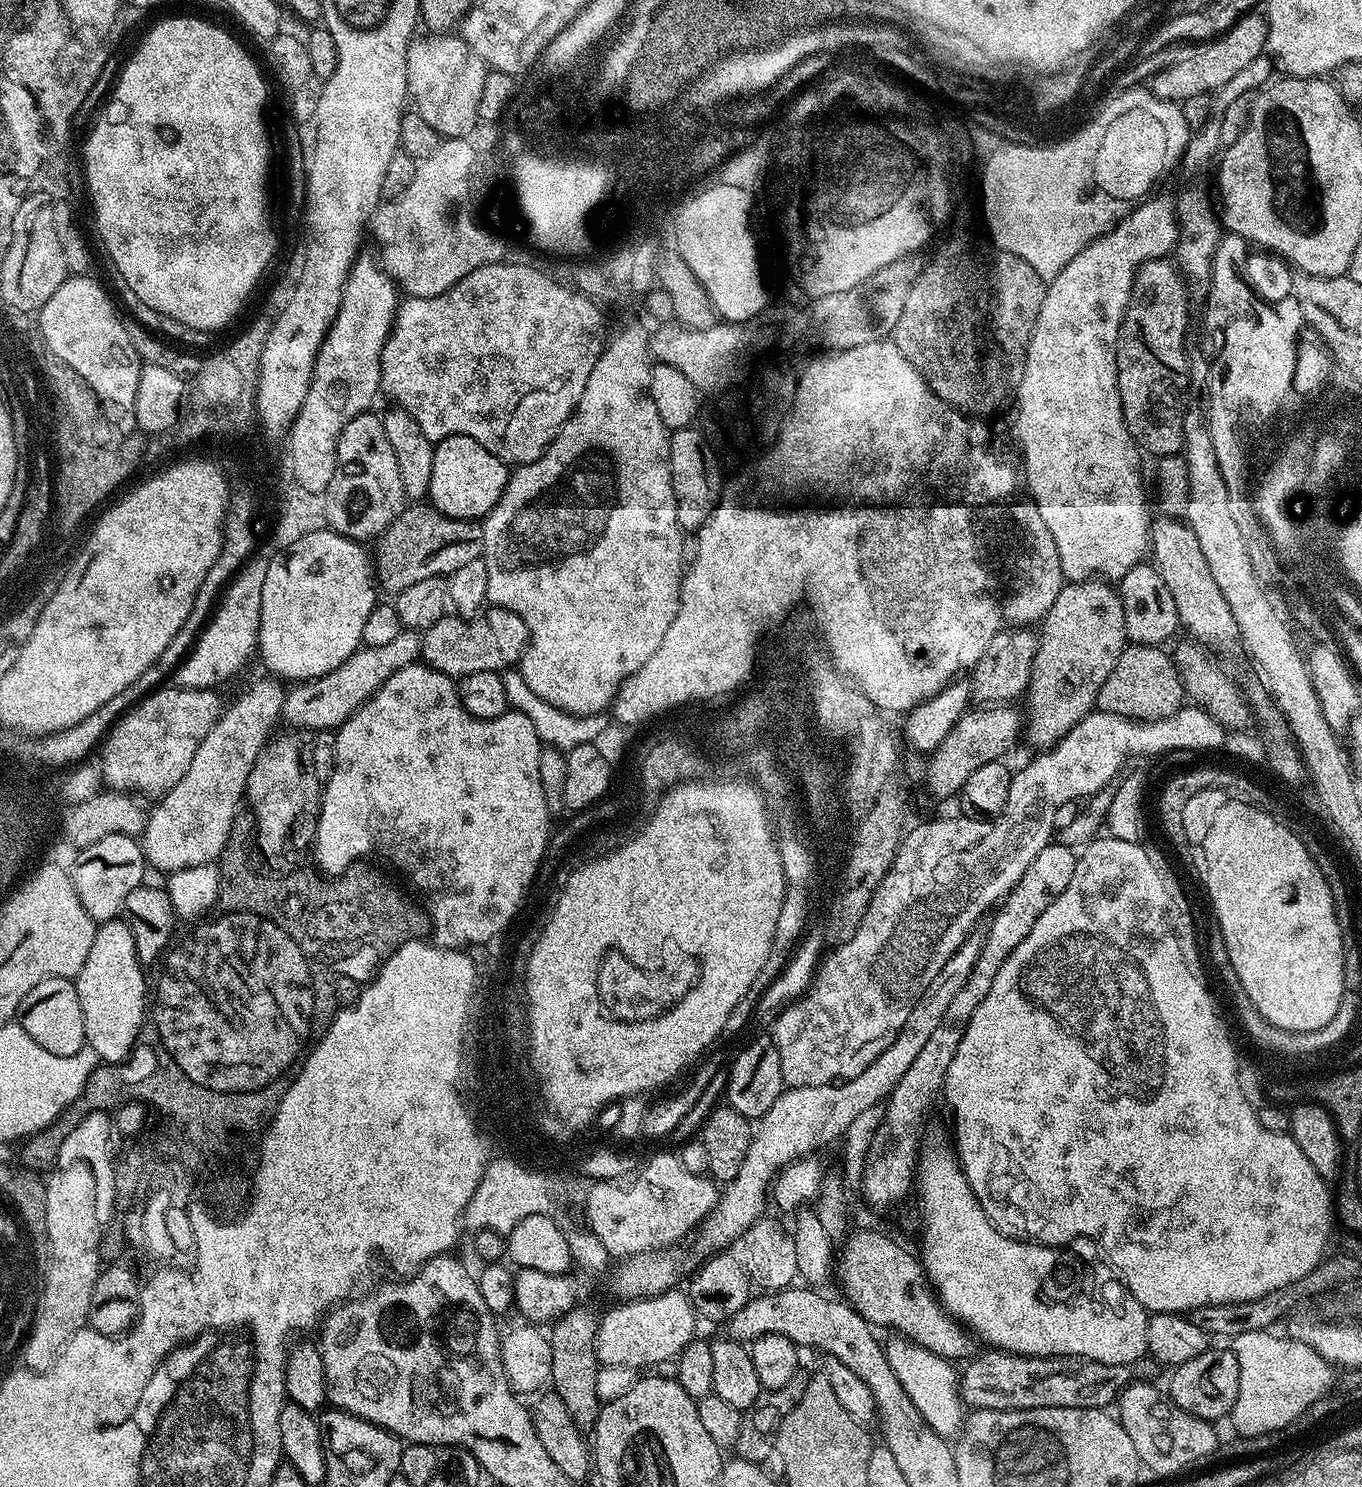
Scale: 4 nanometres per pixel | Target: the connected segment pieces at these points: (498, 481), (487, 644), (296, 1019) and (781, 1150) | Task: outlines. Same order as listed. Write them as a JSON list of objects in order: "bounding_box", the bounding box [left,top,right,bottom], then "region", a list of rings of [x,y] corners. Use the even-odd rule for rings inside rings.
[{"bounding_box":[427,436,509,521],"region":[[[448,436],[434,447],[434,470],[430,470],[427,499],[443,516],[479,521],[502,498],[509,475],[509,465],[490,454],[486,446],[478,446],[474,438]]]},{"bounding_box":[420,614,505,678],"region":[[[446,614],[441,620],[434,622],[434,626],[423,629],[420,642],[423,663],[453,678],[479,672],[500,672],[505,667],[500,636],[486,621],[480,619]]]},{"bounding_box":[159,913,314,1088],"region":[[[227,913],[217,915],[215,919],[205,919],[200,922],[205,924],[198,925],[176,949],[173,947],[163,957],[164,966],[160,972],[164,977],[162,1014],[159,1015],[160,1028],[163,1029],[164,1038],[168,1041],[173,1055],[180,1060],[180,1064],[184,1065],[189,1076],[195,1077],[203,1084],[211,1085],[212,1088],[252,1088],[257,1084],[263,1084],[266,1080],[271,1080],[292,1055],[300,1060],[305,1051],[304,1043],[314,1029],[314,1022],[308,1018],[308,1004],[312,1004],[312,1000],[308,1000],[308,972],[304,972],[304,960],[300,960],[300,952],[296,952],[296,948],[292,948],[292,944],[288,944],[288,940],[284,940],[284,936],[280,936],[280,932],[272,928],[272,924],[264,924],[264,920],[256,920],[256,916],[229,916]]]},{"bounding_box":[695,930,983,1258],"region":[[[974,930],[966,937],[962,946],[950,958],[950,962],[946,962],[946,966],[938,970],[938,978],[934,978],[934,982],[930,982],[930,986],[918,998],[898,1038],[894,1038],[894,1042],[882,1054],[878,1054],[878,1058],[870,1062],[870,1066],[862,1070],[862,1074],[858,1074],[853,1080],[822,1086],[785,1087],[774,1106],[758,1120],[750,1150],[746,1150],[746,1162],[742,1162],[742,1170],[738,1170],[738,1174],[725,1187],[728,1189],[719,1193],[715,1208],[698,1229],[695,1240],[697,1239],[696,1248],[701,1252],[701,1257],[707,1258],[732,1246],[728,1244],[736,1244],[747,1229],[765,1215],[764,1196],[766,1200],[766,1193],[785,1164],[815,1153],[812,1152],[815,1148],[820,1148],[831,1140],[839,1141],[850,1122],[854,1122],[854,1118],[858,1118],[862,1110],[870,1110],[870,1106],[887,1101],[894,1086],[898,1086],[902,1074],[910,1070],[914,1058],[918,1058],[918,1053],[926,1047],[926,1042],[930,1034],[934,1034],[938,1022],[942,1022],[942,1014],[946,1014],[954,994],[958,994],[958,990],[962,990],[966,983],[966,978],[970,978],[974,971],[974,962],[978,962],[978,954],[982,954],[983,945],[983,931]]]}]

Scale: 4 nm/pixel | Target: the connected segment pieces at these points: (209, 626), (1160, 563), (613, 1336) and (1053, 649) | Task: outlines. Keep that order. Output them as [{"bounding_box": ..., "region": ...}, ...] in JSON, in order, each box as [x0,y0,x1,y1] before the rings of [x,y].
[{"bounding_box":[178,558,268,689],"region":[[[252,558],[235,573],[236,581],[223,589],[218,607],[196,637],[194,647],[179,665],[178,680],[181,688],[219,689],[248,659],[253,659],[260,635],[260,611],[262,610],[262,582],[266,582],[268,560]]]},{"bounding_box":[1150,515,1240,653],"region":[[[1157,515],[1150,529],[1150,552],[1151,555],[1156,555],[1154,563],[1175,596],[1183,631],[1188,631],[1193,641],[1217,653],[1224,652],[1235,644],[1237,647],[1240,640],[1238,622],[1234,622],[1230,602],[1226,602],[1222,590],[1218,590],[1218,582],[1214,582],[1214,574],[1210,574],[1206,554],[1202,554],[1202,546],[1198,546],[1194,530],[1183,519]]]},{"bounding_box":[596,1290,698,1368],"region":[[[684,1290],[660,1292],[657,1296],[641,1296],[624,1300],[617,1308],[599,1317],[596,1325],[596,1359],[601,1365],[612,1368],[644,1368],[647,1364],[664,1364],[668,1359],[679,1357],[680,1351],[697,1335],[698,1313]]]},{"bounding_box":[1026,579,1129,750],"region":[[[1103,579],[1065,583],[1064,589],[1054,598],[1054,606],[1044,615],[1038,628],[1040,646],[1036,651],[1032,677],[1028,683],[1026,701],[1026,740],[1032,750],[1053,748],[1067,732],[1074,730],[1082,718],[1086,718],[1097,707],[1102,682],[1110,678],[1110,670],[1118,662],[1129,643],[1126,634],[1126,610],[1119,591]]]}]

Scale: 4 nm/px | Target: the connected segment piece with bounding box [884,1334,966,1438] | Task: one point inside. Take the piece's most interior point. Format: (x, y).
(930, 1382)

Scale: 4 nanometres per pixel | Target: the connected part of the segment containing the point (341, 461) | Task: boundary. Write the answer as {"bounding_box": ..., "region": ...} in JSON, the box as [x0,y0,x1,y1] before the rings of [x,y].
{"bounding_box":[323,410,406,542],"region":[[[369,410],[346,422],[338,438],[334,478],[330,478],[330,486],[326,486],[323,494],[324,524],[331,531],[357,542],[375,541],[376,537],[381,536],[406,507],[406,497],[402,490],[402,478],[398,478],[398,461],[394,458],[394,449],[386,439],[383,419],[374,413],[375,411]]]}

